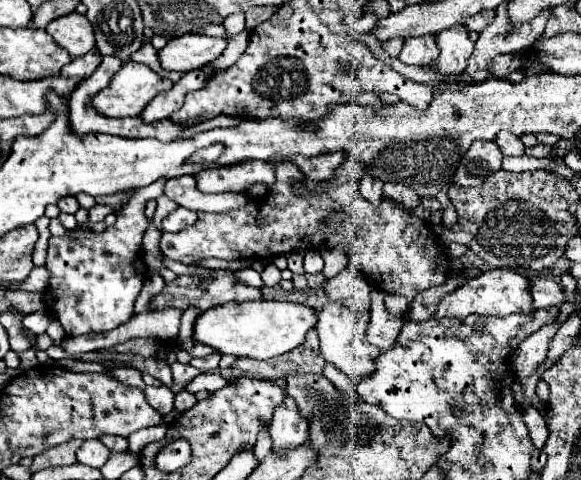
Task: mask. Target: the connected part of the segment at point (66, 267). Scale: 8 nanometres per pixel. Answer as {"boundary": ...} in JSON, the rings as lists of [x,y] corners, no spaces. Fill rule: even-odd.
{"boundary":[[[161,179],[135,189],[131,199],[115,213],[115,225],[109,225],[103,233],[79,227],[77,235],[67,233],[49,243],[47,269],[51,279],[45,291],[45,305],[61,321],[69,337],[107,333],[133,317],[133,303],[147,277],[147,267],[141,257],[141,239],[147,229],[145,203],[163,195],[163,185],[165,181]]]}

